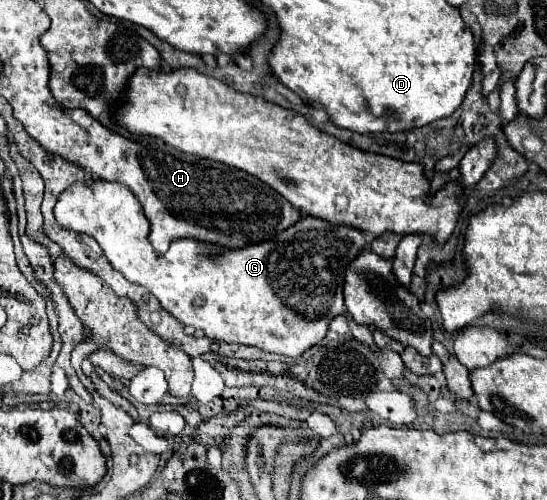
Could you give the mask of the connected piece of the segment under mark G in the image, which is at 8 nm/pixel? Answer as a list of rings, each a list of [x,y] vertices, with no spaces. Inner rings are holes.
[[[104,179],[72,183],[60,195],[54,215],[64,229],[94,237],[110,265],[130,283],[142,285],[146,291],[150,291],[160,301],[162,309],[178,319],[184,327],[200,331],[212,341],[250,345],[286,357],[300,357],[306,349],[324,339],[330,319],[344,311],[342,287],[346,267],[360,255],[362,249],[368,247],[368,235],[356,227],[332,225],[324,219],[302,215],[298,223],[284,229],[274,239],[258,245],[220,249],[220,253],[210,255],[212,245],[196,239],[174,239],[168,253],[158,257],[146,239],[146,217],[132,191],[120,183],[108,183]]]

